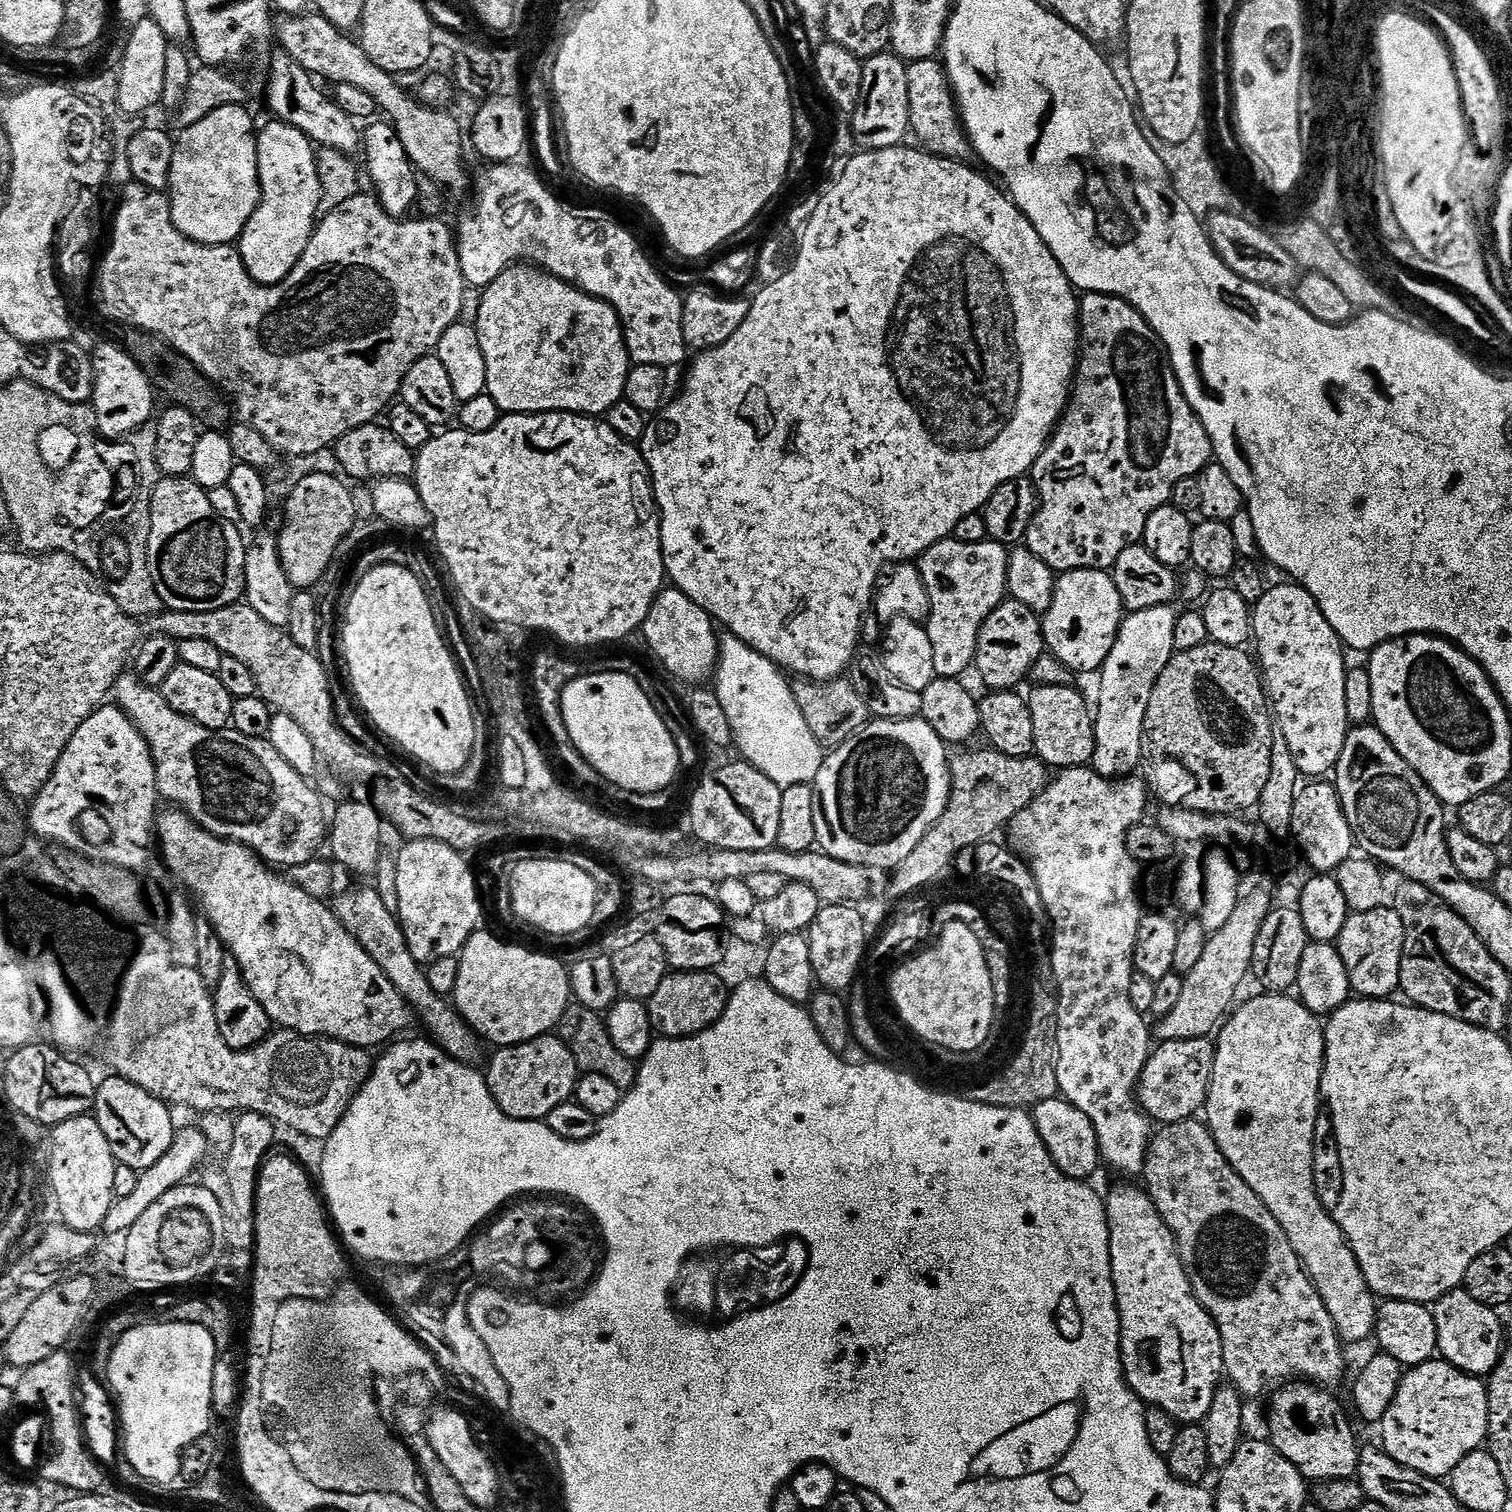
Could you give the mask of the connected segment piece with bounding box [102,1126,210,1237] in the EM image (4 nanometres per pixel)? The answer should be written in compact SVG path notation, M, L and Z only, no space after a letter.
M197 1126L181 1127L174 1142L170 1142L170 1150L166 1150L166 1154L162 1154L162 1158L158 1158L154 1166L139 1173L138 1186L134 1186L132 1193L127 1198L116 1198L112 1201L110 1214L106 1214L106 1222L102 1229L103 1235L119 1237L121 1234L127 1234L134 1222L138 1222L138 1218L142 1218L142 1214L146 1214L146 1210L150 1210L150 1206L154 1206L154 1202L162 1198L162 1194L170 1194L170 1190L174 1190L179 1184L189 1183L195 1177L192 1175L195 1174L196 1167L207 1156L210 1156L210 1147L202 1130Z

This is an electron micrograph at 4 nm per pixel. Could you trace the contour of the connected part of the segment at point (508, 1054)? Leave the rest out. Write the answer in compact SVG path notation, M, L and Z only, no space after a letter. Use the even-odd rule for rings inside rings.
M549 1034L534 1038L525 1044L500 1046L493 1052L496 1053L493 1054L488 1068L486 1067L488 1089L494 1102L498 1102L498 1106L510 1118L544 1122L547 1121L550 1110L554 1110L554 1106L567 1104L575 1097L578 1069L574 1062L574 1054L570 1054L570 1050L560 1040L559 1035Z

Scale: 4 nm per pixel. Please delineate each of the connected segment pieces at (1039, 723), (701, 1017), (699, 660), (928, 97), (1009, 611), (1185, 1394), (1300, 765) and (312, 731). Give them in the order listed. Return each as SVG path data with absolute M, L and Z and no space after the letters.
M1046 686L1045 688L1033 687L1032 696L1027 697L1030 706L1030 714L1034 718L1034 746L1035 755L1043 760L1052 770L1063 770L1066 768L1083 768L1091 765L1094 746L1096 745L1096 734L1094 731L1094 712L1084 701L1080 692L1075 692L1075 687L1069 686Z
M669 971L668 976L662 978L662 986L658 986L657 992L646 1001L653 1033L670 1040L684 1040L698 1034L714 1026L714 1022L722 1018L729 995L729 985L724 983L722 978L718 978L715 971Z
M675 586L665 587L656 596L654 606L650 606L650 614L646 618L642 629L642 637L648 643L648 648L654 655L660 659L660 664L672 676L677 676L680 680L685 680L691 686L700 686L705 683L704 680L713 675L716 671L716 662L720 659L720 640L718 639L717 625L698 602L690 602L686 594L682 594Z
M936 58L911 61L907 65L906 79L911 135L916 135L921 140L919 143L934 156L941 156L947 160L967 161L970 156L968 136L960 122L956 97L952 95L952 86L948 83L948 74L944 71L941 61Z
M1006 598L982 622L982 630L976 643L976 659L974 672L980 675L985 689L998 692L1019 689L1020 683L1028 680L1034 662L1046 650L1044 643L1044 626L1041 617L1030 610L1030 606L1022 606L1022 602Z
M1132 1182L1116 1183L1120 1184L1114 1185L1113 1188L1109 1190L1108 1196L1106 1192L1106 1207L1108 1209L1108 1233L1110 1234L1110 1266L1112 1267L1112 1281L1114 1282L1114 1290L1116 1291L1116 1305L1118 1306L1118 1310L1120 1311L1120 1360L1122 1361L1122 1363L1124 1363L1124 1378L1128 1381L1128 1385L1132 1387L1133 1392L1135 1392L1136 1395L1144 1401L1145 1405L1166 1410L1166 1414L1170 1414L1181 1425L1200 1424L1206 1418L1206 1414L1210 1410L1210 1402L1214 1402L1214 1394L1216 1393L1216 1389L1221 1387L1222 1377L1225 1375L1224 1355L1222 1354L1222 1338L1218 1334L1218 1326L1212 1321L1212 1315L1207 1312L1206 1309L1203 1308L1203 1306L1201 1306L1201 1304L1198 1302L1198 1298L1193 1294L1190 1282L1186 1278L1186 1270L1184 1269L1182 1262L1180 1261L1180 1252L1176 1249L1176 1239L1174 1238L1174 1234L1170 1230L1170 1226L1166 1226L1166 1222L1162 1218L1162 1214L1158 1214L1158 1210L1154 1206L1152 1199L1150 1199L1150 1197L1148 1196L1147 1191L1145 1191L1145 1189L1140 1186L1137 1186L1137 1188L1135 1188L1135 1186L1132 1185L1135 1183Z
M1295 582L1287 583L1288 584L1280 584L1277 588L1276 585L1269 587L1263 598L1252 608L1252 635L1257 652L1255 652L1255 655L1258 657L1258 667L1266 685L1270 708L1274 713L1274 720L1281 724L1282 731L1286 734L1287 745L1290 746L1290 753L1293 754L1294 764L1297 766L1299 775L1304 778L1324 778L1335 769L1339 761L1339 755L1342 754L1343 743L1346 742L1347 734L1350 729L1348 715L1346 714L1346 674L1348 673L1345 659L1346 648L1345 645L1340 643L1340 635L1334 630L1334 626L1330 626L1330 622L1326 622L1326 614L1322 614L1318 602L1314 602L1314 598L1311 594L1309 594L1303 586Z
M231 604L209 612L174 612L163 614L147 621L148 632L171 636L179 642L186 638L206 638L214 642L223 656L238 658L250 669L256 679L256 691L261 700L277 713L294 718L298 726L306 733L306 738L314 746L317 757L332 776L341 781L372 780L380 775L380 756L367 752L361 744L356 744L342 730L336 720L336 711L332 705L332 688L328 684L329 669L325 668L316 652L307 652L289 638L283 628L270 626L266 618L258 615L247 604Z

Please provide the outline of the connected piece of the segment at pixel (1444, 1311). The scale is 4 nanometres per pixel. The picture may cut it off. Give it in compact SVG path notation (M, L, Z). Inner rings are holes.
M1463 1290L1448 1292L1436 1301L1434 1311L1438 1326L1439 1355L1459 1372L1481 1378L1491 1376L1502 1355L1500 1343L1504 1340L1504 1328L1500 1325L1501 1313L1478 1302L1478 1298L1470 1298L1470 1294Z

